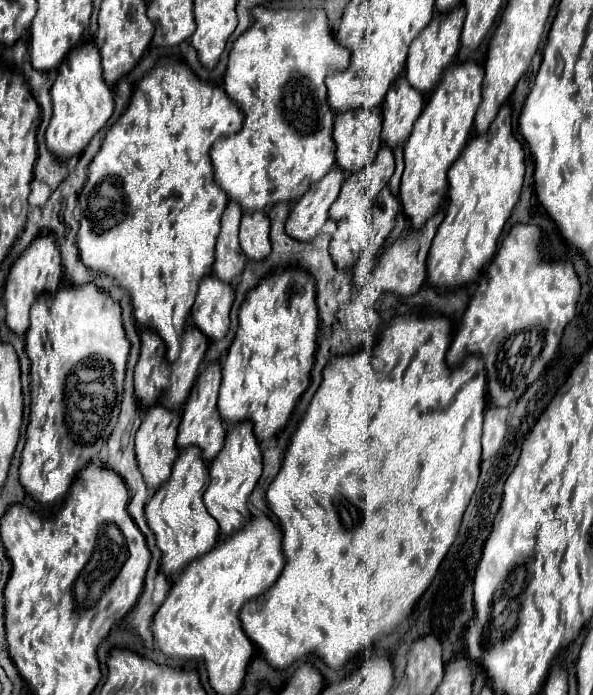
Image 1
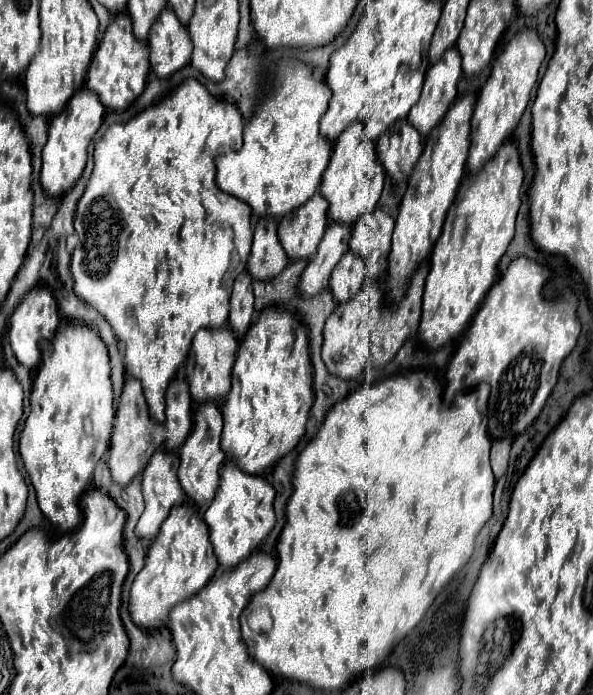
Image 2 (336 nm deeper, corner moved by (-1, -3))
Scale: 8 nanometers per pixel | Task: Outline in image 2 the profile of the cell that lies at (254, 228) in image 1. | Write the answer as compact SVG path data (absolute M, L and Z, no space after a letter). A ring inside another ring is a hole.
M269 217L259 219L255 227L253 249L247 263L251 277L259 281L273 279L287 267L287 263L289 259L277 239L277 221Z

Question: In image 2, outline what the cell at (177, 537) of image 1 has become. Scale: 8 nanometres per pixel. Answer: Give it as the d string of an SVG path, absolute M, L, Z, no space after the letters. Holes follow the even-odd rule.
M191 503L173 507L169 519L161 525L159 535L153 539L147 551L145 567L137 575L129 595L129 613L137 627L141 629L159 629L167 625L171 609L195 595L205 583L213 577L217 569L217 559L209 543L209 531L203 517L197 513L197 507Z

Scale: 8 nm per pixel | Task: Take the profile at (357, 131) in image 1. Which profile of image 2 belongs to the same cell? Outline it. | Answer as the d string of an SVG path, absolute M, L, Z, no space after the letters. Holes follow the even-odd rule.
M363 123L349 125L333 145L333 159L325 169L321 179L319 193L329 203L329 221L331 223L345 223L353 225L359 215L377 207L383 185L385 185L385 169L377 159L369 141L363 139Z

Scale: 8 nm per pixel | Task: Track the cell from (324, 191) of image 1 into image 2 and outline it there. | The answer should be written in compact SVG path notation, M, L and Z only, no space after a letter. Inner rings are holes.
M319 193L279 221L279 239L289 259L309 259L327 229L327 203Z

